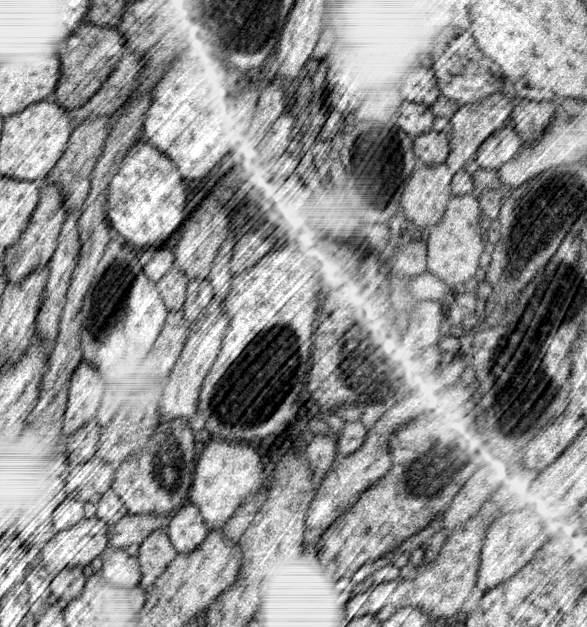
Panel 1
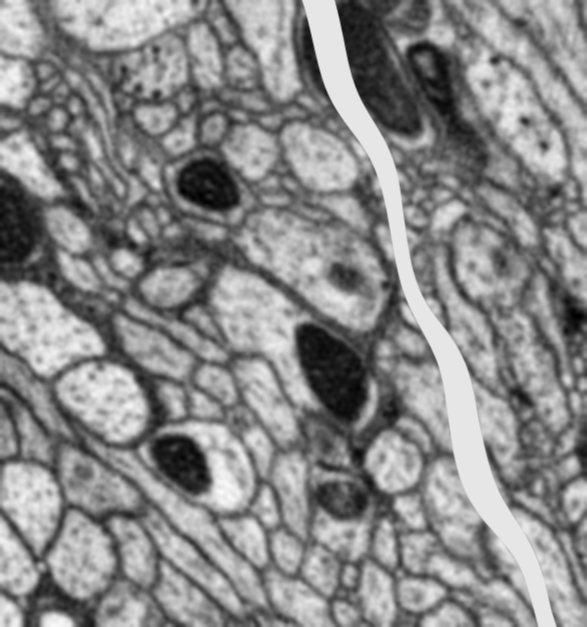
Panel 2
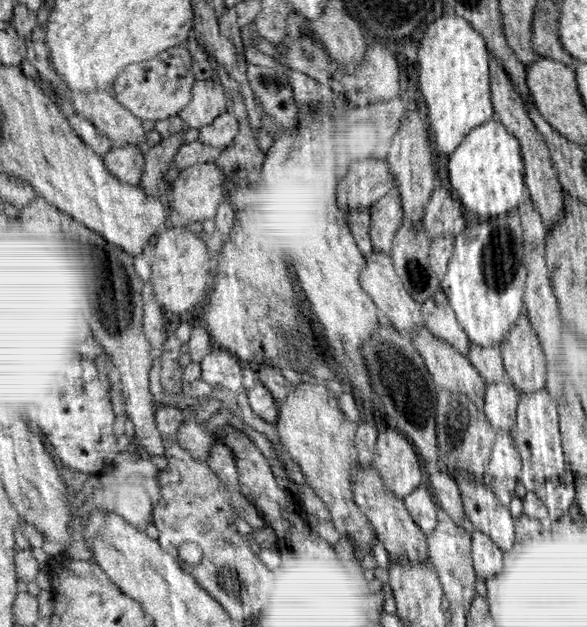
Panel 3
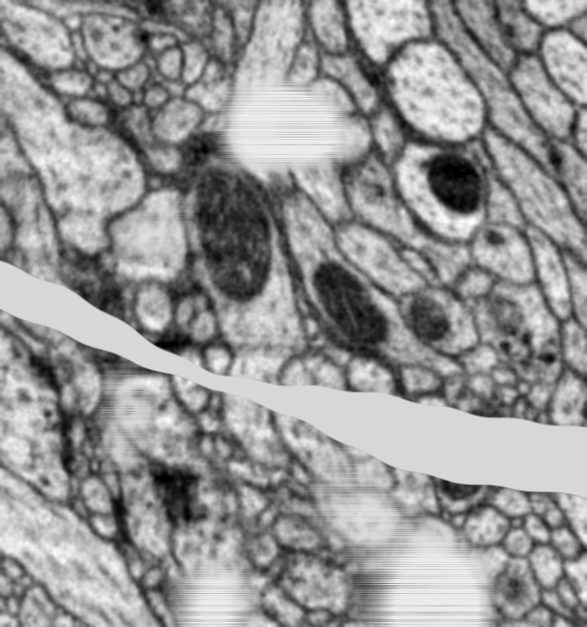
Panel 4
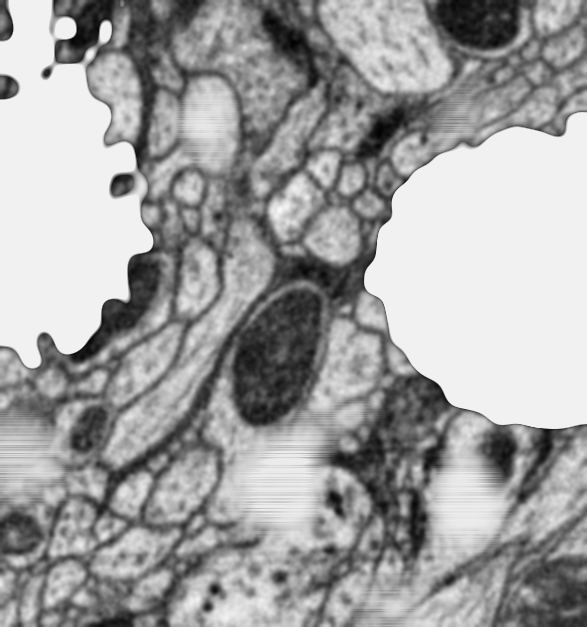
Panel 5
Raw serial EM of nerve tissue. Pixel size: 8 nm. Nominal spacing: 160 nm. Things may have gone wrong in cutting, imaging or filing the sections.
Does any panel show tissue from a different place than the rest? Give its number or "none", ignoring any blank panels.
none

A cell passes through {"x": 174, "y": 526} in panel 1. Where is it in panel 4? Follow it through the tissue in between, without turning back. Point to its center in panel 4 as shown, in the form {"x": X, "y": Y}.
{"x": 374, "y": 472}

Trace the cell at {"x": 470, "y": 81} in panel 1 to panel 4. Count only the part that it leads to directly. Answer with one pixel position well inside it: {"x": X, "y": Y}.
{"x": 113, "y": 43}

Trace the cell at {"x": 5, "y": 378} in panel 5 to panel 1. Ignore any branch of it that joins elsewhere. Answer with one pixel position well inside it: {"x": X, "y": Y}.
{"x": 86, "y": 393}

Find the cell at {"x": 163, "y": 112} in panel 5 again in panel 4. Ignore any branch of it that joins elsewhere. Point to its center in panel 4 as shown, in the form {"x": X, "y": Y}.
{"x": 327, "y": 18}

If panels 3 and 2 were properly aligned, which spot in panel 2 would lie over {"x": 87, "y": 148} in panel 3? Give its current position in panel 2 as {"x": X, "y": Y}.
{"x": 225, "y": 26}

